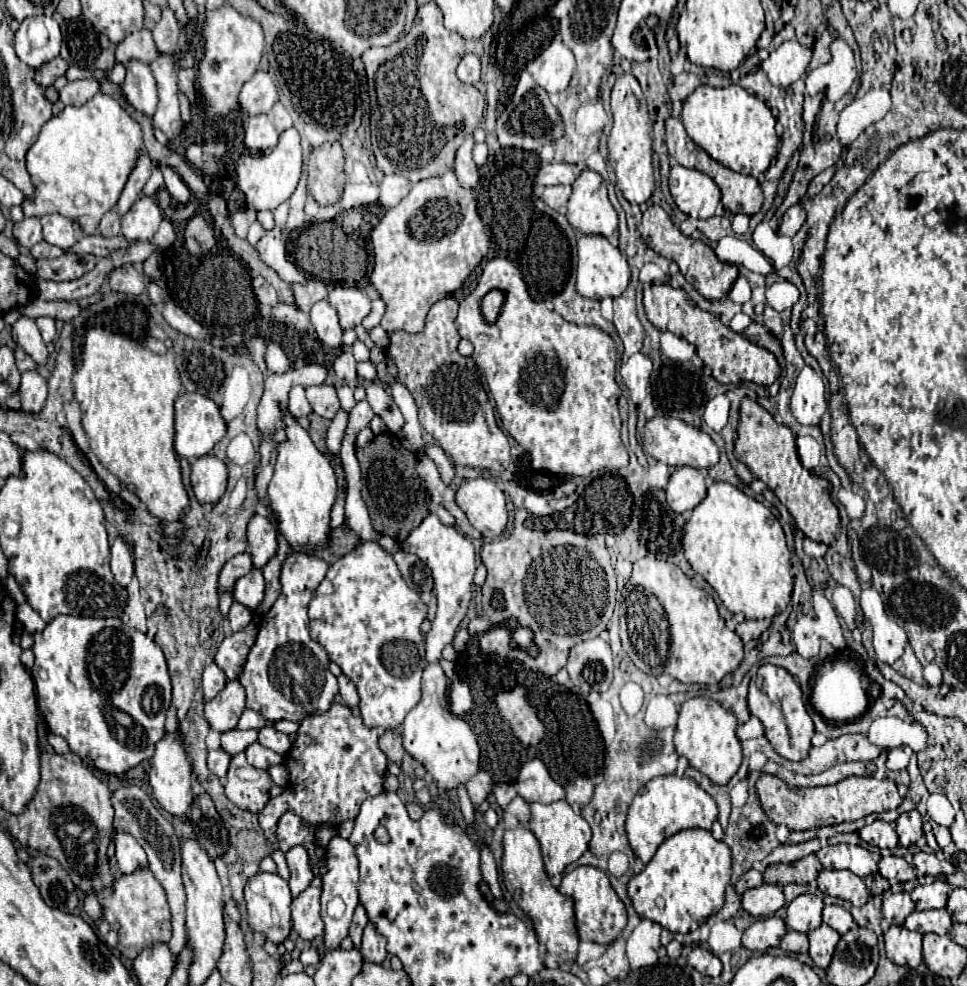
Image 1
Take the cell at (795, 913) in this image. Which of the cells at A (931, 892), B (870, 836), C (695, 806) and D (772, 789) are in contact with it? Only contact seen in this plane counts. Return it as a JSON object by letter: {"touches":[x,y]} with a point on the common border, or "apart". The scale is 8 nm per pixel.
{"A":"apart","B":"apart","C":"apart","D":"apart"}

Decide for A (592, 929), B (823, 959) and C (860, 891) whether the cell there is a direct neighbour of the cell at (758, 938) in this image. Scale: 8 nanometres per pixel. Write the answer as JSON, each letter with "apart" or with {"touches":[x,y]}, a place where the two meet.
{"A":"apart","B":"apart","C":"apart"}

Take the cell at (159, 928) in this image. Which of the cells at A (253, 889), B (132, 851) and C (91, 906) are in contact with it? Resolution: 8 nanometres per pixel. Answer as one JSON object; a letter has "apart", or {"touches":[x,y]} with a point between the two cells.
{"A":"apart","B":{"touches":[133,871]},"C":{"touches":[99,904]}}

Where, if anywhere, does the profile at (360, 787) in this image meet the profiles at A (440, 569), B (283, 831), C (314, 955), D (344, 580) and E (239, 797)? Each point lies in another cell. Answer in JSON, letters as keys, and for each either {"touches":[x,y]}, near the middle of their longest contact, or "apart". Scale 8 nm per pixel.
{"A":"apart","B":{"touches":[295,814]},"C":"apart","D":{"touches":[365,725]},"E":{"touches":[263,807]}}

